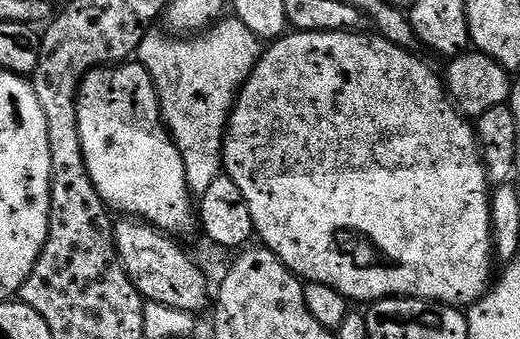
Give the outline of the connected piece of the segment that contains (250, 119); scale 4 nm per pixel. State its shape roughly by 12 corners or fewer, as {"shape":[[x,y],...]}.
{"shape":[[290,32],[233,103],[253,232],[350,302],[470,307],[474,126],[416,52]]}

